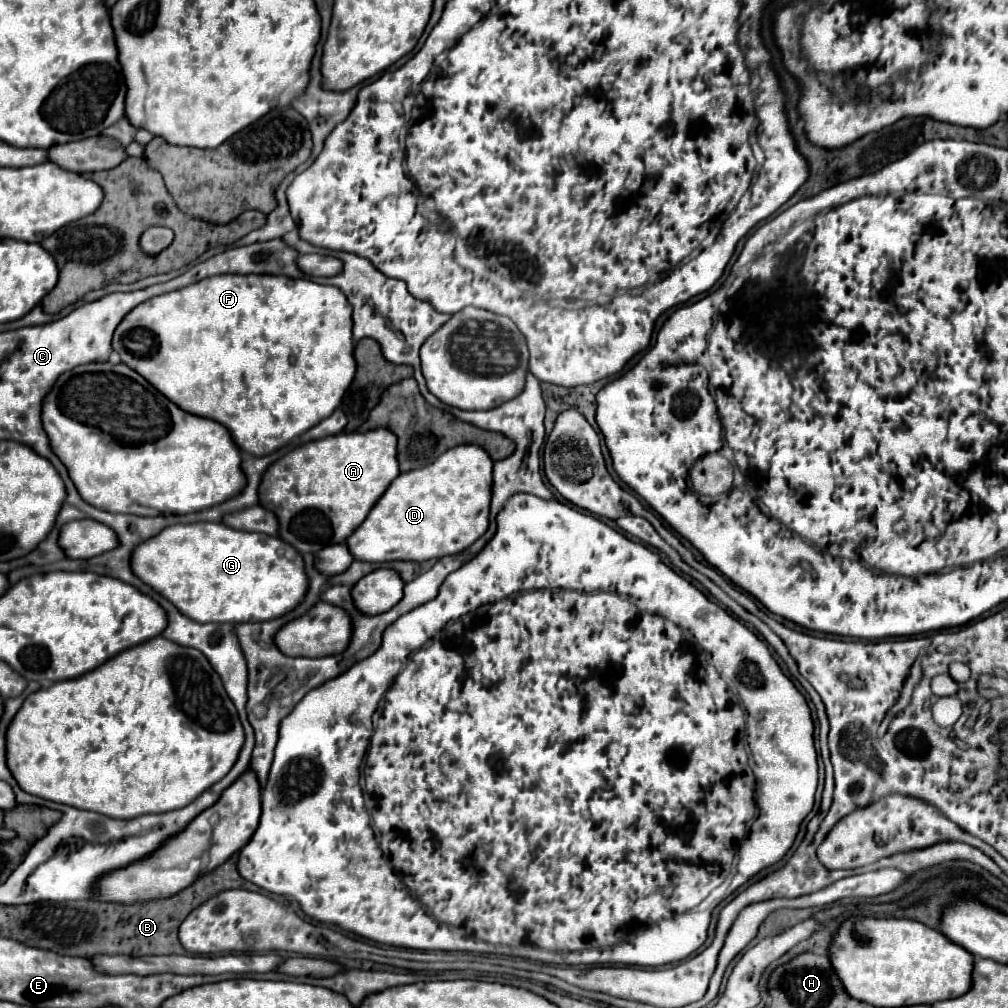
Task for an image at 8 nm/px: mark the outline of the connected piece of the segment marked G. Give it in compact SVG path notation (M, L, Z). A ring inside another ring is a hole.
M194 522L166 526L156 538L148 538L132 550L130 568L144 584L170 600L184 616L196 622L262 622L278 618L302 602L308 590L302 556L278 536L240 532L222 522Z

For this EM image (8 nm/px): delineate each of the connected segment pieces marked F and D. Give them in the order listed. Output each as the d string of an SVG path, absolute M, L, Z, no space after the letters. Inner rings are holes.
M256 274L210 276L206 280L190 284L186 288L154 296L154 298L142 302L140 306L136 306L134 310L130 310L122 318L122 322L118 324L118 328L114 332L112 348L120 354L120 358L126 366L130 366L138 374L142 374L160 394L170 398L170 402L174 402L178 408L182 408L194 416L210 418L210 420L222 424L230 432L234 444L252 456L266 456L266 454L286 446L292 438L304 434L306 430L310 430L312 426L322 422L324 418L328 418L340 406L342 396L354 378L352 306L346 302L346 296L334 286L322 286L322 284L304 280L304 278L288 278L288 276L264 276L264 274L258 274L258 276Z
M456 446L430 466L394 478L362 526L346 540L352 558L362 562L424 562L462 552L488 528L492 464L492 458L478 446Z

